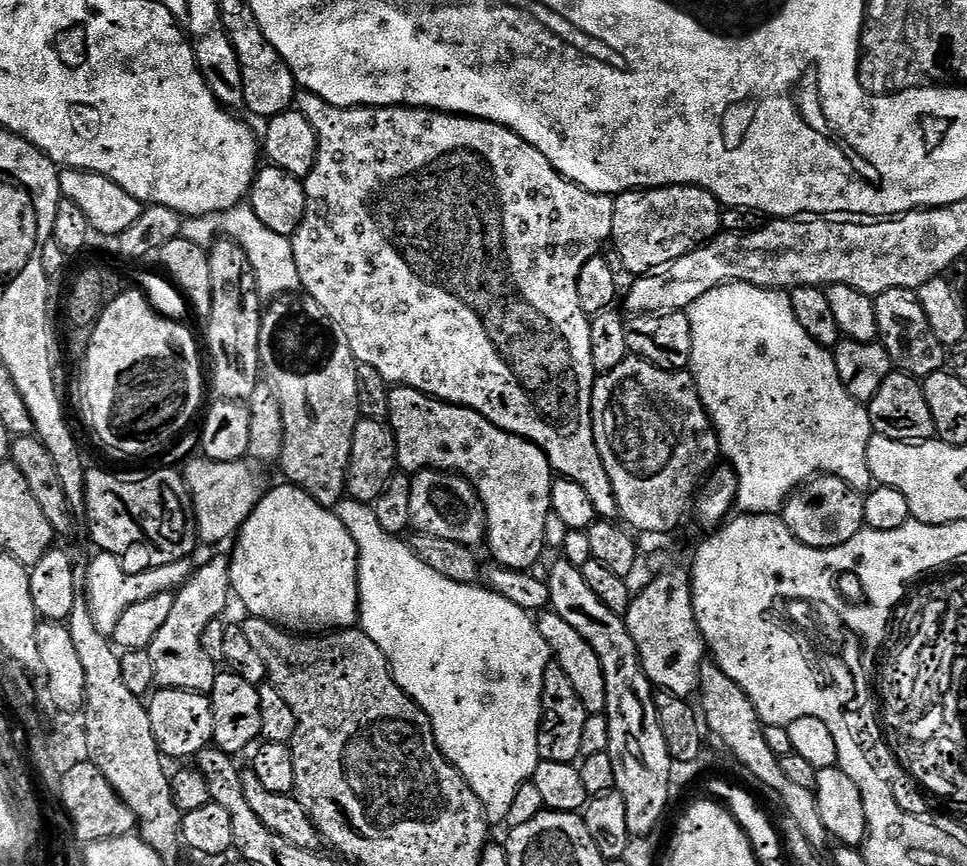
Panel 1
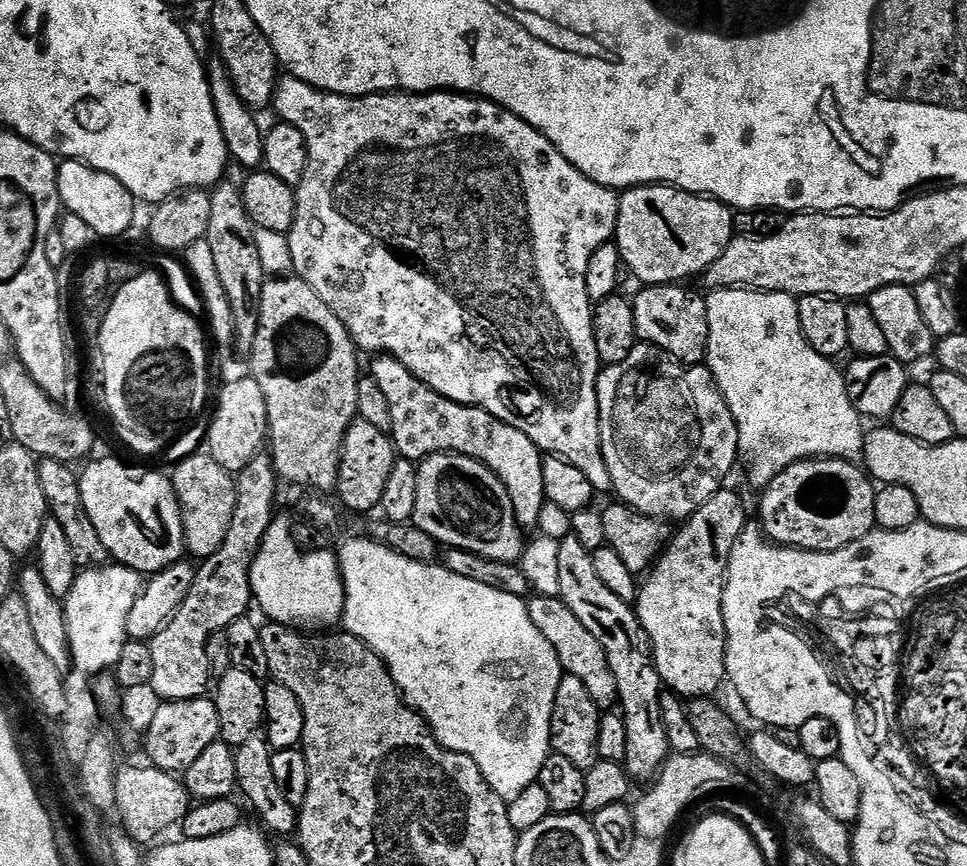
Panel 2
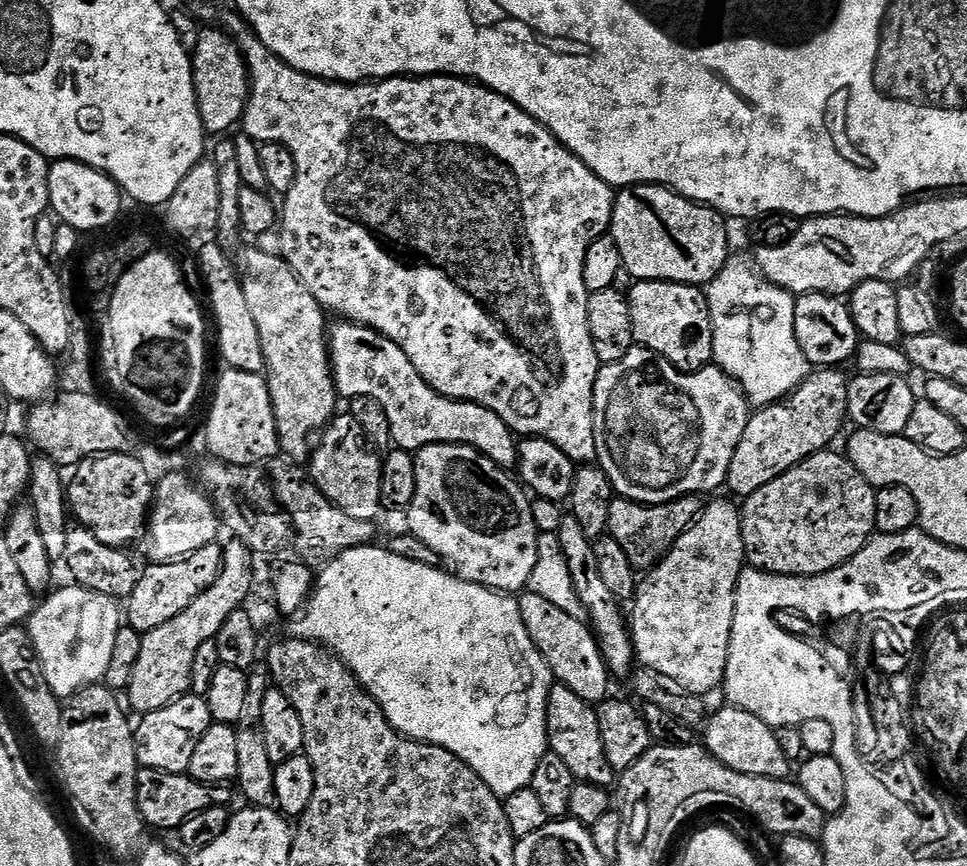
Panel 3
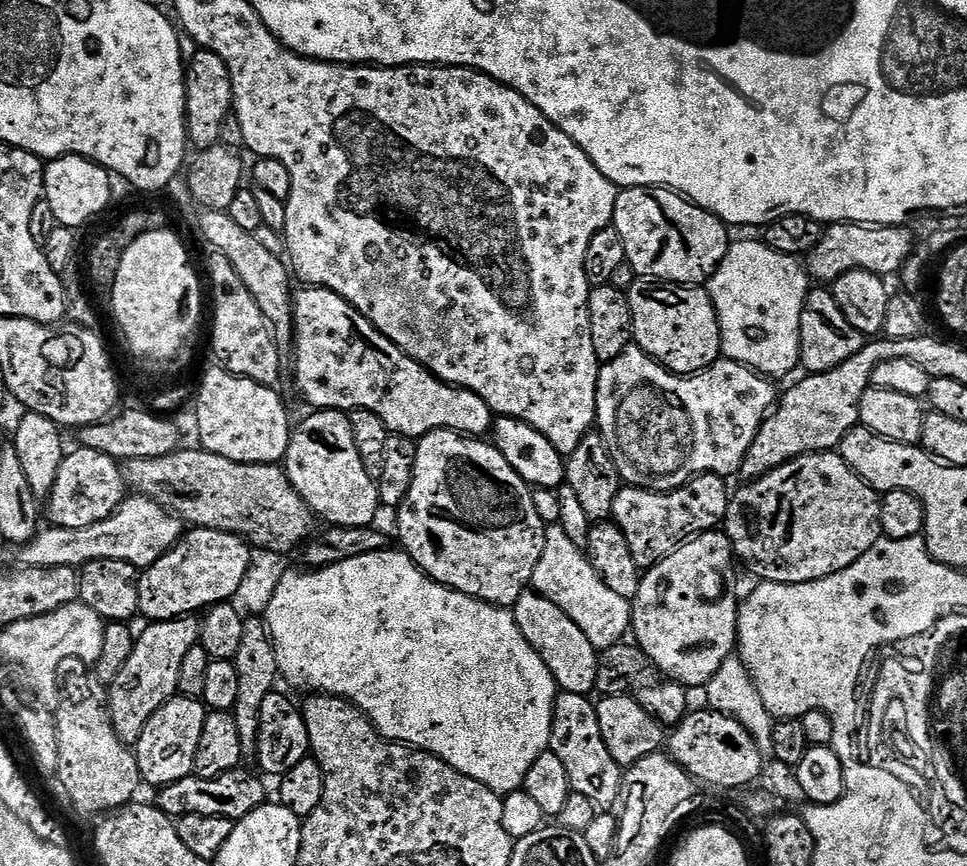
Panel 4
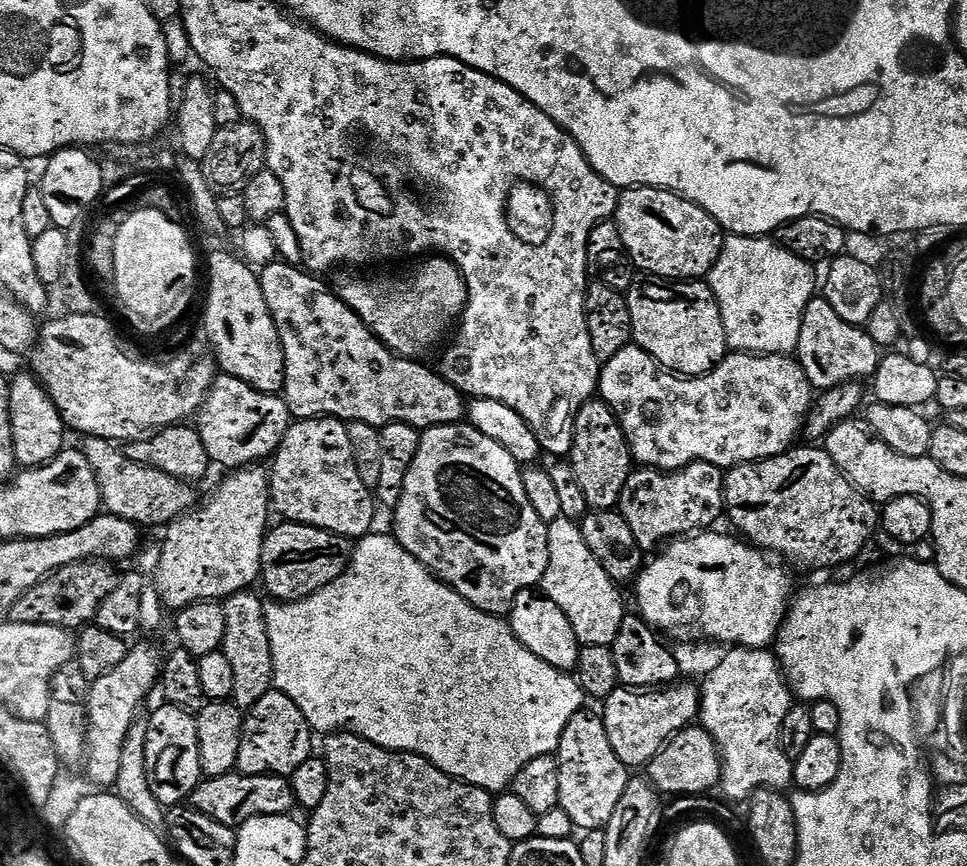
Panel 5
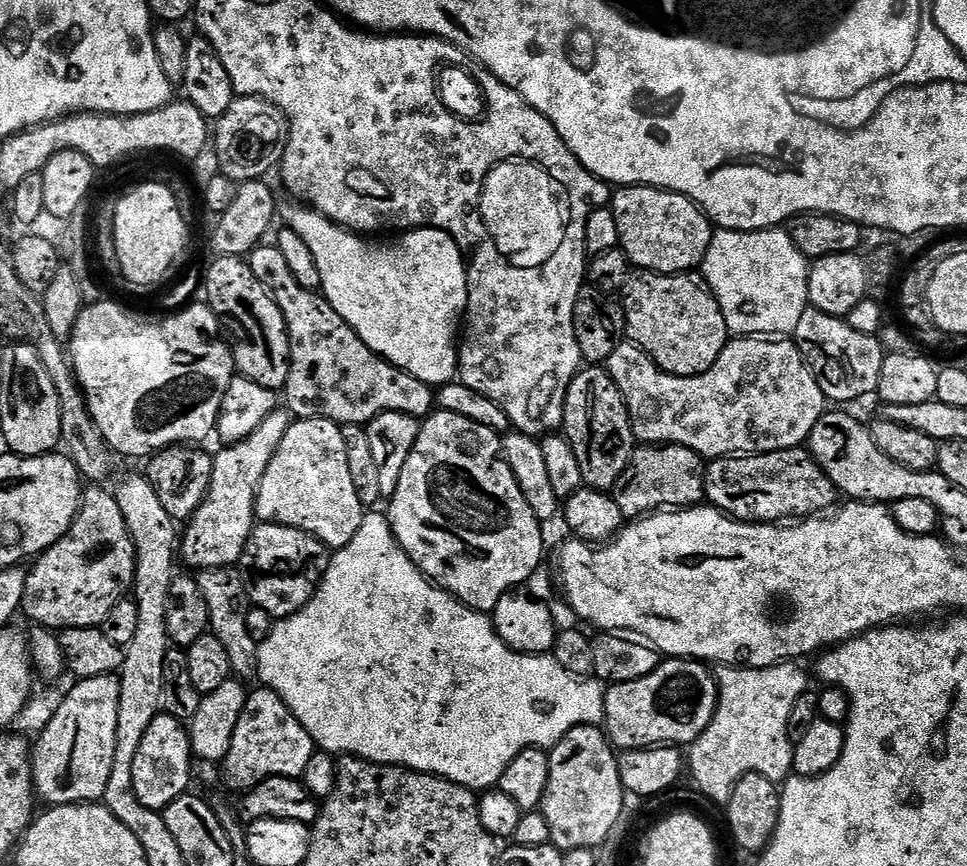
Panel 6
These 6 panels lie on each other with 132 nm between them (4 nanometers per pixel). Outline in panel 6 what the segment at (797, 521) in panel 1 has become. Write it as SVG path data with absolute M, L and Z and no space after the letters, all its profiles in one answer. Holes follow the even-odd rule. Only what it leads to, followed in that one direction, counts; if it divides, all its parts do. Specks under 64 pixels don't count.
M804 446L781 452L733 454L713 459L707 465L704 486L711 507L720 509L733 520L746 520L753 524L812 518L827 513L838 500L834 482L830 482L815 456Z

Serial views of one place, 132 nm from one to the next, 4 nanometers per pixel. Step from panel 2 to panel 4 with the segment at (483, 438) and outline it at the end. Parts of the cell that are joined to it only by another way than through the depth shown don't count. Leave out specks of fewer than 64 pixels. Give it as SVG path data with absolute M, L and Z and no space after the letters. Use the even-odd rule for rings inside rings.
M311 286L301 287L301 292L295 293L292 302L292 322L294 325L294 349L296 348L296 388L304 395L304 400L309 404L309 409L323 410L326 408L335 408L338 412L352 413L356 409L362 411L372 411L385 424L389 433L396 432L400 438L419 438L430 434L431 432L458 432L473 438L484 438L491 433L494 423L494 413L492 407L482 398L478 398L478 394L474 394L465 388L458 388L437 378L435 374L423 368L417 360L412 360L398 346L394 346L394 342L390 342L390 338L386 338L381 334L375 326L369 322L362 314L358 314L358 310L354 310L354 306L350 306L350 302L346 302L338 294L334 294L329 288L313 288Z

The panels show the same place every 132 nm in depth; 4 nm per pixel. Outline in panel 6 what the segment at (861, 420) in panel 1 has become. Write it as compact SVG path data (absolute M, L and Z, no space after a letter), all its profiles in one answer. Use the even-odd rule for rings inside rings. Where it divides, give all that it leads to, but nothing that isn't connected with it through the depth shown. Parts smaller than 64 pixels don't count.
M783 227L763 228L757 232L736 232L733 228L716 230L704 255L702 279L714 294L726 318L729 333L736 338L784 338L795 333L798 321L809 308L808 274L810 261L794 246L791 231Z

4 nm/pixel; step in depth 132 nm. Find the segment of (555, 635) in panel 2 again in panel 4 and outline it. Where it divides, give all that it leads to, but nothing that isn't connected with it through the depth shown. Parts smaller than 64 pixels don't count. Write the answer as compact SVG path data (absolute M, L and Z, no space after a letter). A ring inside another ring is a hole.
M525 590L521 594L518 602L514 605L514 611L518 622L518 630L522 630L526 642L530 642L530 646L540 655L542 662L555 678L559 691L582 694L583 696L595 693L596 679L598 678L598 649L590 644L589 638L582 634L582 630L554 602L548 601L544 596L540 596L539 593L533 590Z

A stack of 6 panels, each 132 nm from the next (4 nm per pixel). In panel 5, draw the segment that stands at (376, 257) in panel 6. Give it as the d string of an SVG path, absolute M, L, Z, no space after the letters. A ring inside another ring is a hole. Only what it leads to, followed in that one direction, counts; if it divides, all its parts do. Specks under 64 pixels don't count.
M433 255L419 261L420 265L409 276L384 276L381 280L348 280L338 288L340 299L358 314L362 323L381 340L384 345L392 349L398 356L409 358L424 358L424 355L444 336L444 331L453 324L463 313L468 300L467 286L463 274L451 260L442 255Z

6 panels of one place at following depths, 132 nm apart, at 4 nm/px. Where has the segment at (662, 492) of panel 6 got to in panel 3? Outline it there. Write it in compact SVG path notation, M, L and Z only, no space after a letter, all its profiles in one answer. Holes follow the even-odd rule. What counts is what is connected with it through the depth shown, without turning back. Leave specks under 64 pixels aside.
M699 495L683 496L665 504L640 504L636 500L613 498L610 502L610 522L607 535L622 546L630 566L637 570L649 570L659 563L668 551L699 517L705 508L705 501Z

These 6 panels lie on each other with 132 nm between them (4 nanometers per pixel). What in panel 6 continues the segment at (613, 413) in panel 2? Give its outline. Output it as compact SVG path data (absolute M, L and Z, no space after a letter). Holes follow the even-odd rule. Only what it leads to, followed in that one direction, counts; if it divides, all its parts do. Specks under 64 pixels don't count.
M732 338L722 350L718 362L708 372L700 376L671 376L664 372L652 361L647 354L631 342L622 342L610 354L606 362L606 371L612 375L612 380L623 394L624 401L628 407L628 415L632 418L632 435L644 446L663 446L666 444L677 444L694 450L701 458L727 458L733 454L759 454L761 452L781 452L787 448L799 448L811 437L814 426L824 416L826 411L826 397L820 383L817 382L815 374L810 366L804 361L799 346L788 338Z

